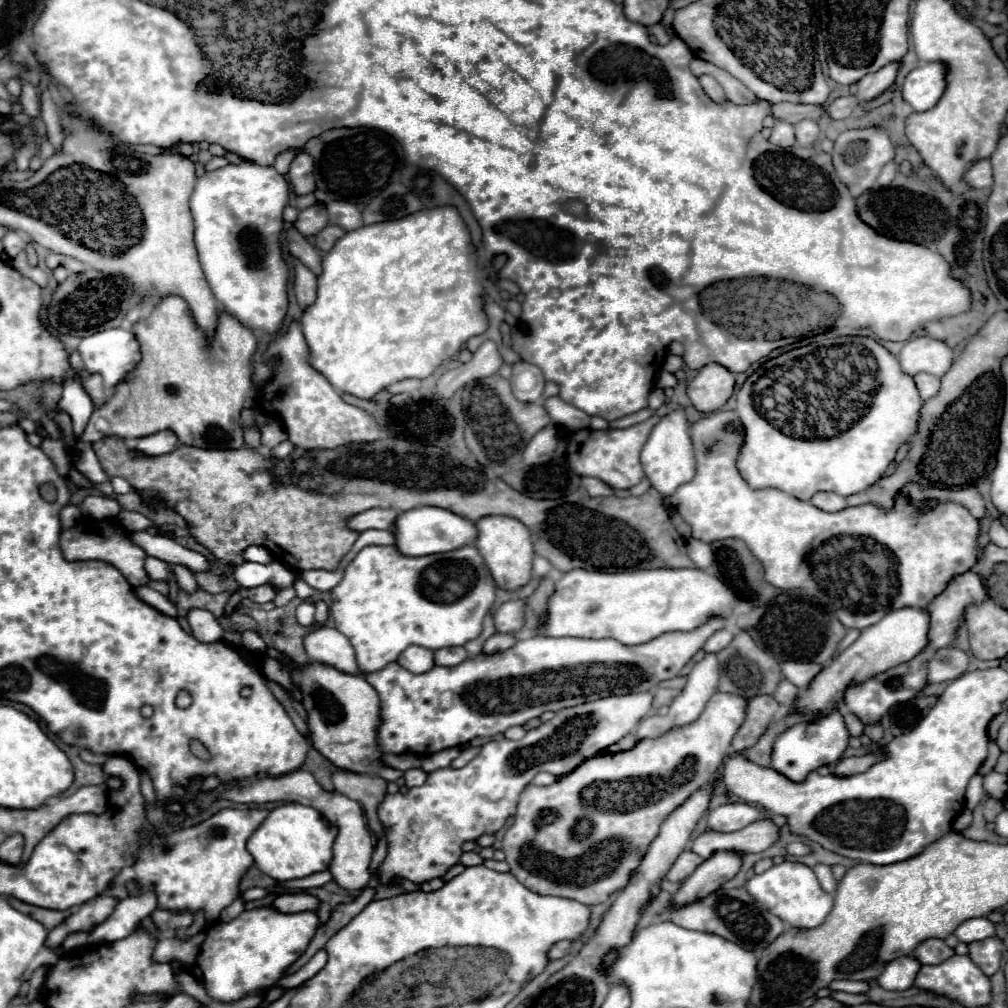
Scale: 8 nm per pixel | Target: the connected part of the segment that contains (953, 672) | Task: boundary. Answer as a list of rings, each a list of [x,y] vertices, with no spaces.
[[[940,648],[928,662],[928,684],[950,682],[966,672],[968,654],[958,648]]]

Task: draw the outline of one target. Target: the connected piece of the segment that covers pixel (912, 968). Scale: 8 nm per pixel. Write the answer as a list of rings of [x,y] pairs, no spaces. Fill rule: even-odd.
[[[902,956],[886,964],[884,972],[878,976],[878,984],[886,990],[906,990],[914,984],[920,970],[920,962],[914,956]]]

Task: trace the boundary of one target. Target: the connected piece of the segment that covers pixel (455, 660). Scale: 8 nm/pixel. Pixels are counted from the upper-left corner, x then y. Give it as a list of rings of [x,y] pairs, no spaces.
[[[462,646],[456,648],[440,648],[434,652],[438,666],[456,666],[468,658],[468,652]]]

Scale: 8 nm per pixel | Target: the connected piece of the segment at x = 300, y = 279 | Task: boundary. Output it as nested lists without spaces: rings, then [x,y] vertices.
[[[294,260],[294,268],[296,268],[296,280],[294,280],[294,290],[296,290],[296,298],[300,308],[308,308],[314,304],[316,300],[316,276],[298,260]]]

